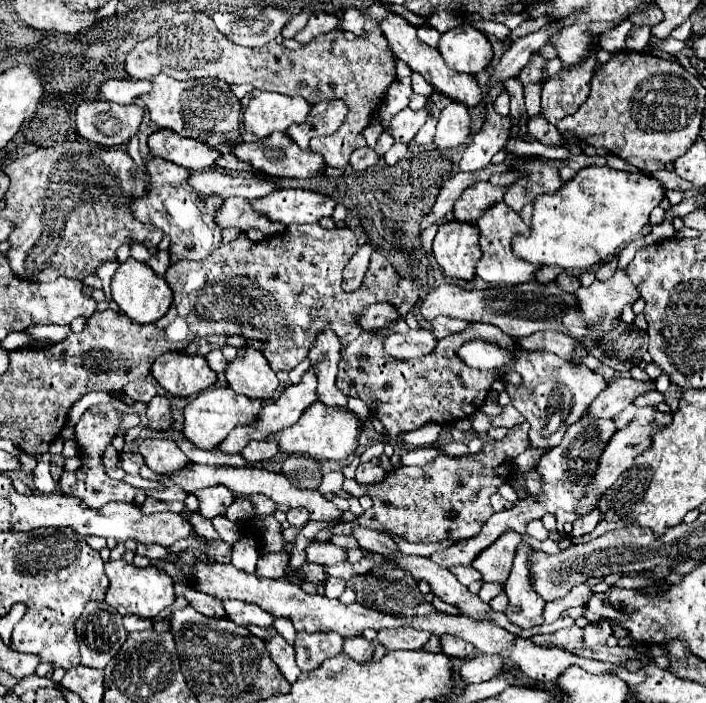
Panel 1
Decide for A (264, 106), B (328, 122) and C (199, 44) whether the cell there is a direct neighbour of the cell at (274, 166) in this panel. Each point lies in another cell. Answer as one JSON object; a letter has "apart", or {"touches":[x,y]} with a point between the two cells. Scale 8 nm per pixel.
{"A":{"touches":[264,138]},"B":{"touches":[296,142]},"C":{"touches":[319,154]}}

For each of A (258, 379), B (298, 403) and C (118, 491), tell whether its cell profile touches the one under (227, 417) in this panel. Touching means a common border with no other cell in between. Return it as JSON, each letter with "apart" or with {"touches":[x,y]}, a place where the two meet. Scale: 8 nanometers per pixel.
{"A":{"touches":[243,394]},"B":{"touches":[243,425]},"C":"apart"}

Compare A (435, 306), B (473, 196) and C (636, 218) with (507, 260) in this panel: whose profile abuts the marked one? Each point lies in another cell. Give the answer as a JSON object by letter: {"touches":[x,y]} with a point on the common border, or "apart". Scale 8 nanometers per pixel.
{"A":{"touches":[513,284]},"B":{"touches":[486,210]},"C":{"touches":[517,255]}}

